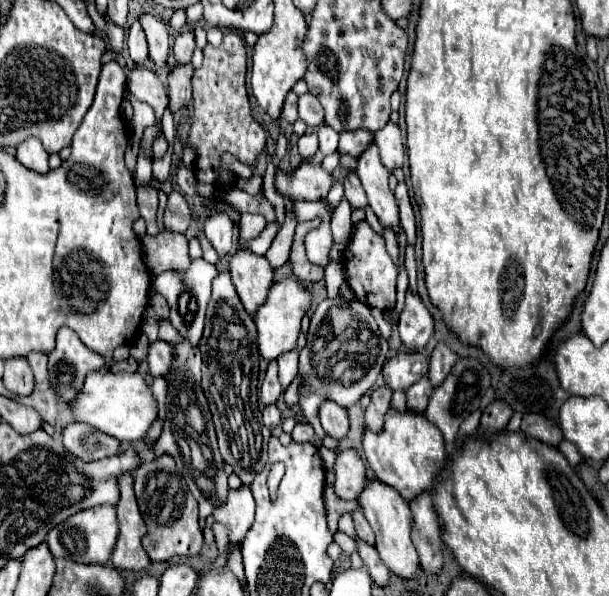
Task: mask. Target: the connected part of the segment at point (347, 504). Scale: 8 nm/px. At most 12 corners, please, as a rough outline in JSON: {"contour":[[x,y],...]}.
{"contour":[[327,471],[325,509],[329,531],[337,531],[341,513],[357,509],[357,501],[343,501],[333,491],[333,473]]}

